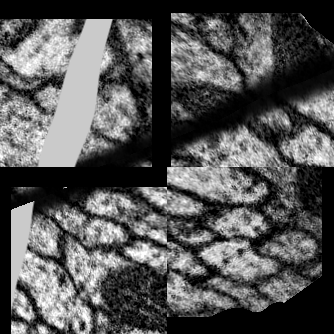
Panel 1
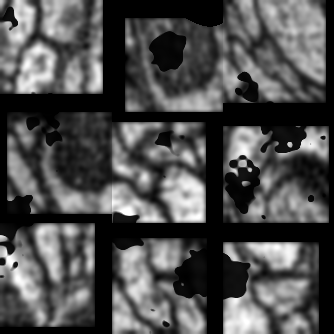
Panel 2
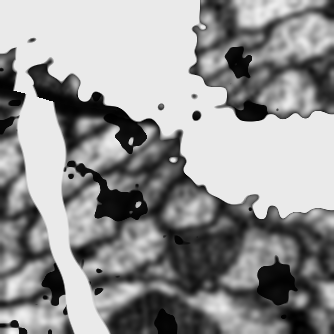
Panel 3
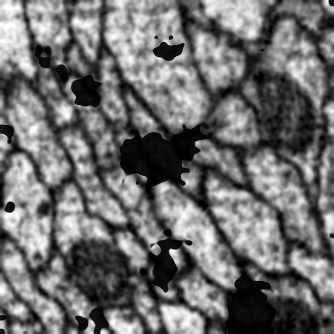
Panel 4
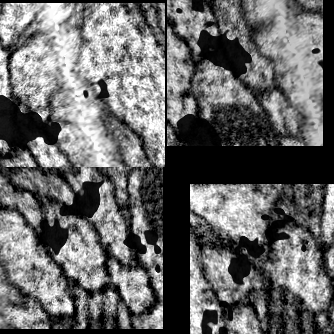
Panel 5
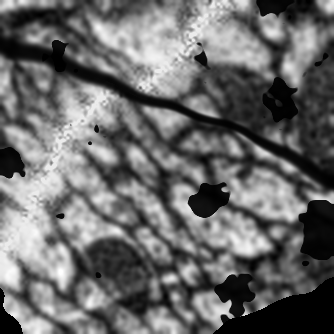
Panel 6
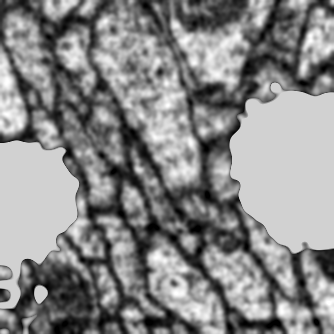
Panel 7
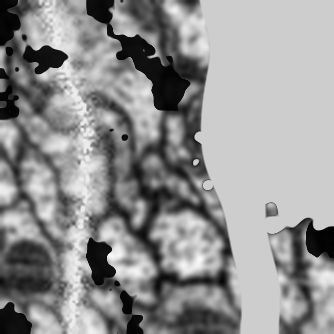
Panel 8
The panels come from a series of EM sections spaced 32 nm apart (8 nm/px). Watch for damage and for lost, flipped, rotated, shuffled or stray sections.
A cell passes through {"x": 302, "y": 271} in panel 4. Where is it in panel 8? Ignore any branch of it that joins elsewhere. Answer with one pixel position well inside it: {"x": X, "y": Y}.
{"x": 292, "y": 303}

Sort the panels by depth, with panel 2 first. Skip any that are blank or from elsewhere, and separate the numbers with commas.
2, 8, 7, 6, 5, 3, 1, 4

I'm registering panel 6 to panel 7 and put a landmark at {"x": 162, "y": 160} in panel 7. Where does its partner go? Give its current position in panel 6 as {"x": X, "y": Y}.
{"x": 156, "y": 116}

